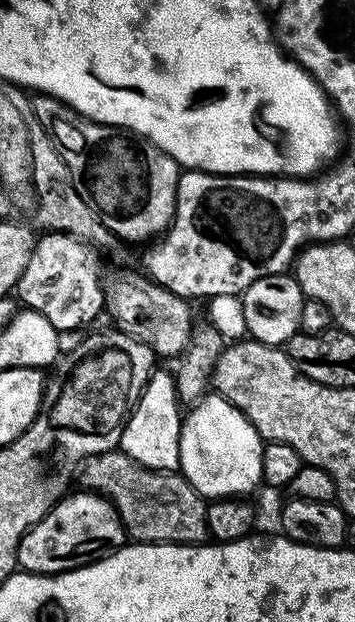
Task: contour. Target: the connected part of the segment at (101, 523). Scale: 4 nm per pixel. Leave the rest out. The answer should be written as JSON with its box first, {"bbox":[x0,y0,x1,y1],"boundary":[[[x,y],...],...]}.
{"bbox":[16,491,127,573],"boundary":[[[77,491],[74,497],[65,495],[51,506],[45,517],[39,519],[19,539],[16,568],[22,573],[66,573],[68,569],[77,569],[80,565],[89,565],[98,557],[104,557],[126,544],[127,534],[117,508],[108,497],[96,491]]]}

